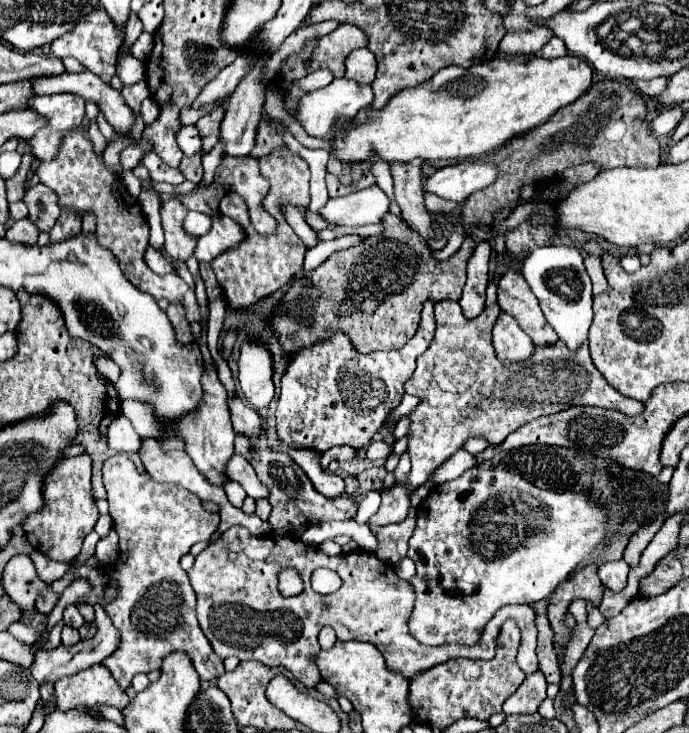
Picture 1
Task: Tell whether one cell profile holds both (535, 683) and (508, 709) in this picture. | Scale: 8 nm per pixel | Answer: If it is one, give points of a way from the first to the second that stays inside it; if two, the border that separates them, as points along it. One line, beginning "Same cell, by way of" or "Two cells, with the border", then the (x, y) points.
Same cell, by way of (519, 705)

